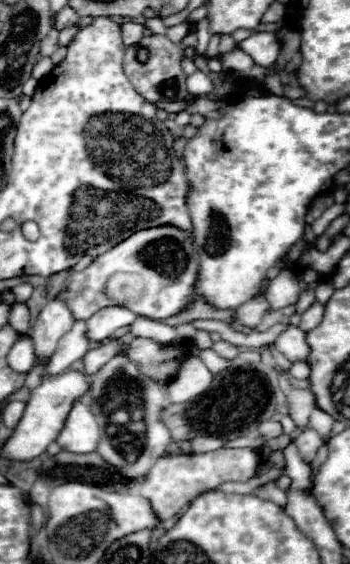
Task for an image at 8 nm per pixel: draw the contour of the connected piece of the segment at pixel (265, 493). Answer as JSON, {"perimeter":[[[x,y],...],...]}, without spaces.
{"perimeter":[[[271,481],[271,483],[267,483],[267,485],[263,485],[263,487],[259,487],[259,489],[255,489],[255,495],[257,495],[257,497],[261,497],[261,499],[269,499],[269,501],[273,501],[273,503],[281,505],[281,507],[287,503],[285,491],[277,489],[277,485],[275,485],[273,481]]]}

